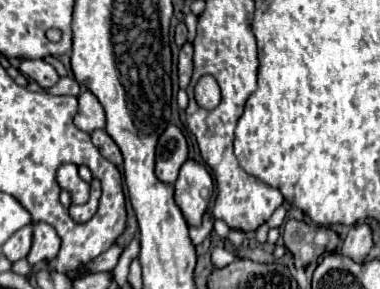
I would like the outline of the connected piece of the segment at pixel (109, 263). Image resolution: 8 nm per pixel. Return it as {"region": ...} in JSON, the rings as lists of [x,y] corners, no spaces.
{"region":[[[113,244],[105,254],[101,254],[97,260],[93,260],[93,262],[89,264],[91,272],[103,272],[103,270],[105,270],[105,272],[111,272],[111,270],[117,266],[117,262],[119,262],[121,252],[123,252],[123,248],[117,246],[117,244]]]}

